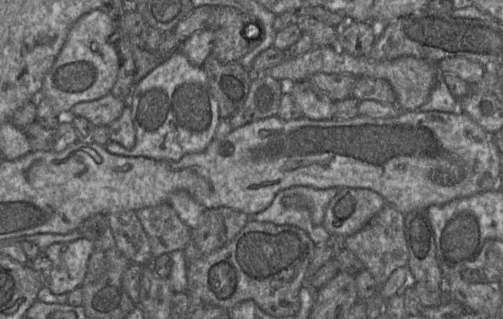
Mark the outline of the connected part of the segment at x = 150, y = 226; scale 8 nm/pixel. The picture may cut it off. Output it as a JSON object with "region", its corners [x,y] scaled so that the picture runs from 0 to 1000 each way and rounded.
{"region":[[[326,633],[306,649],[282,652],[272,658],[270,671],[296,743],[306,812],[322,796],[368,781],[378,752],[382,718],[358,687],[340,639]]]}

